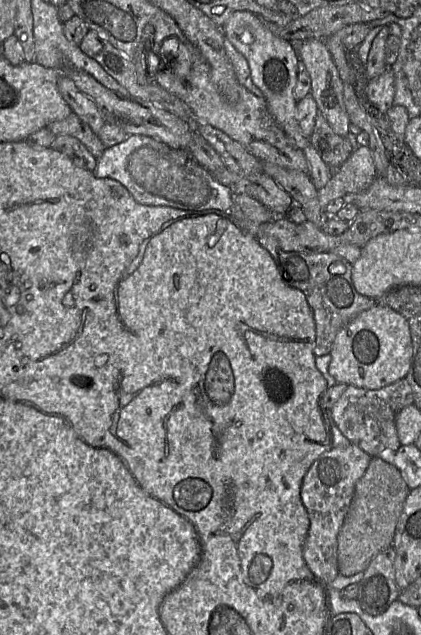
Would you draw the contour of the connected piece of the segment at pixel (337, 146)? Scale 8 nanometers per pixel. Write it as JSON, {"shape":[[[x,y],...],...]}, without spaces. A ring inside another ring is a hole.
{"shape":[[[320,113],[316,117],[310,141],[331,169],[341,166],[353,152],[353,145],[348,137],[336,134],[327,119]]]}

